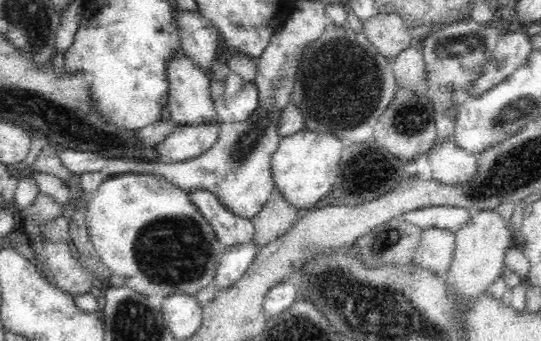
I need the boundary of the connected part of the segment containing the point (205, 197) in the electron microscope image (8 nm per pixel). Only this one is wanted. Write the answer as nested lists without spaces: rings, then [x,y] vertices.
[[[202,188],[188,190],[190,201],[198,211],[212,224],[218,245],[227,248],[254,239],[255,227],[251,220],[237,217],[219,203],[219,199],[210,191]]]

